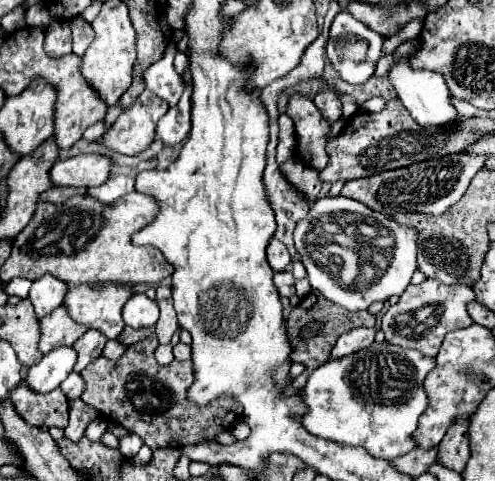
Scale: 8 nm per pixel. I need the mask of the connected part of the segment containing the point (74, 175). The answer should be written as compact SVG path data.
M83 153L65 161L57 161L51 167L51 179L55 185L73 187L99 187L109 179L113 161L99 153Z

